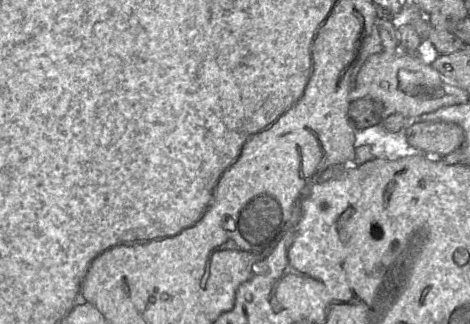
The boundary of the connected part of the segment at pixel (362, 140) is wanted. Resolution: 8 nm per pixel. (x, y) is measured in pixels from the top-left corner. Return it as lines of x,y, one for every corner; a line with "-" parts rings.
405,118
398,132
388,132
381,124
369,129
356,129
355,146
369,145
372,154
379,159
397,160
410,156
416,150
409,145
406,132
414,123
413,119

